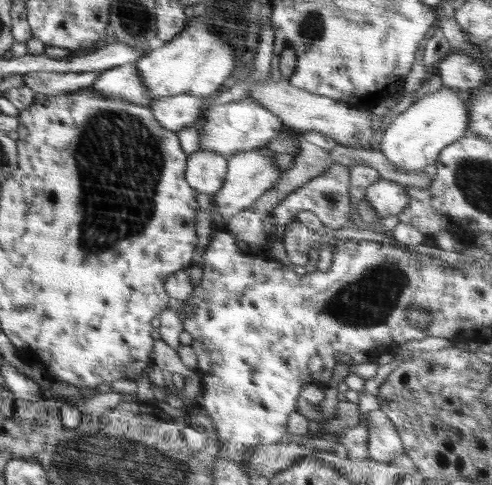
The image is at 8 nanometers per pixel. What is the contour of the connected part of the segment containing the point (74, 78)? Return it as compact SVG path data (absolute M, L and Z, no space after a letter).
M102 71L88 72L29 72L23 75L23 84L35 93L58 95L90 87Z

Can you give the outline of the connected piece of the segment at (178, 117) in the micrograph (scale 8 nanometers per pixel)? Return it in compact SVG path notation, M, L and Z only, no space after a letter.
M182 93L171 97L156 97L152 99L149 107L162 127L178 132L184 126L193 125L202 118L206 110L207 98L190 93Z

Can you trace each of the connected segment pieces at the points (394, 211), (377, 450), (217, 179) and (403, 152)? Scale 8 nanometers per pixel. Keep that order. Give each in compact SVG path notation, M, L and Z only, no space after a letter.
M386 179L374 182L364 199L370 201L372 208L383 218L401 214L411 200L404 185Z
M378 408L368 414L368 458L391 463L405 454L400 435L385 412Z
M198 150L187 156L186 183L197 193L216 195L227 174L228 159L210 150Z
M442 85L440 90L417 99L404 112L392 118L380 142L380 151L397 168L409 172L422 172L436 160L448 144L456 142L467 134L470 111L468 102L473 91L464 92Z

